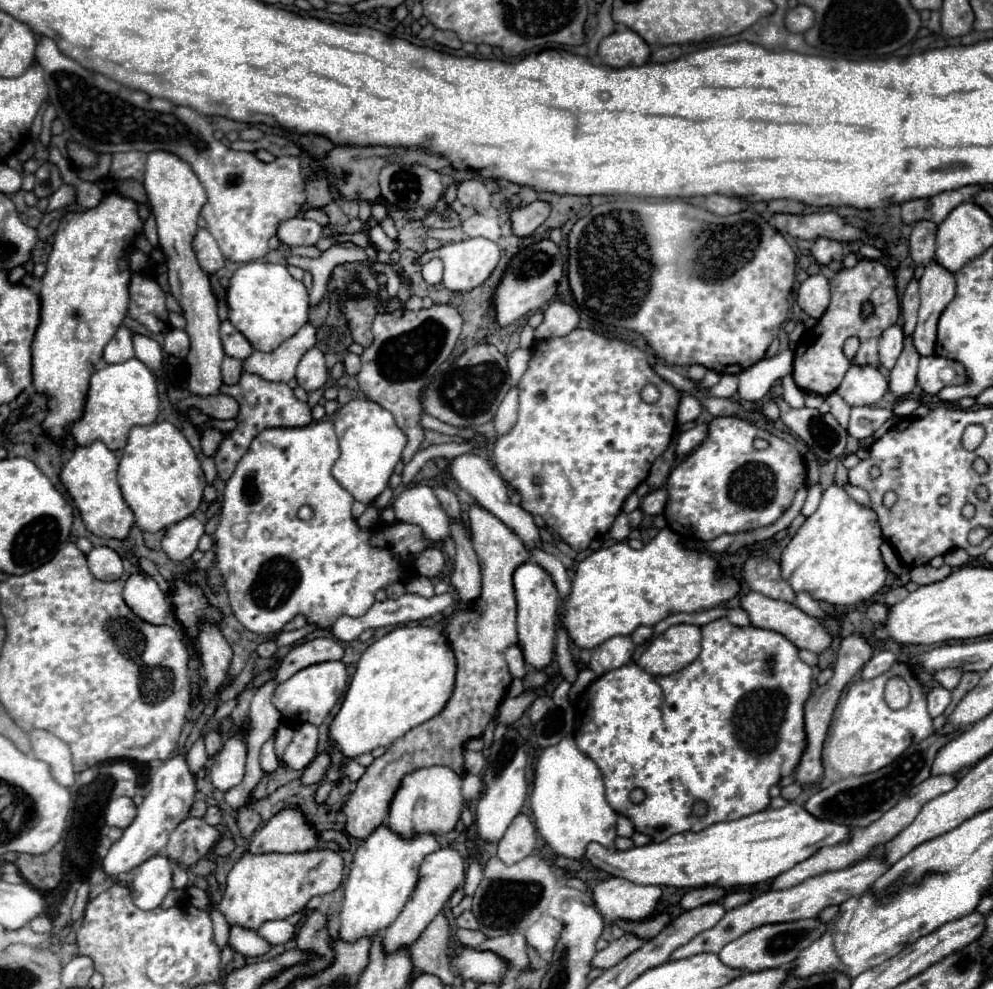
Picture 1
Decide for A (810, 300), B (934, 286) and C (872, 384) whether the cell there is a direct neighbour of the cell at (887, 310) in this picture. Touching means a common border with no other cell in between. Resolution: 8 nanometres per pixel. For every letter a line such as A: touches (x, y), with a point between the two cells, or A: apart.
A: touches (829, 300)
B: apart
C: touches (856, 365)

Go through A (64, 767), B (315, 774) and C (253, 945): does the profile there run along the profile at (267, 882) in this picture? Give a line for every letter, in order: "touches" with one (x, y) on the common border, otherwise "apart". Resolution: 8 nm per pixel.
A: apart
B: apart
C: touches (244, 927)

